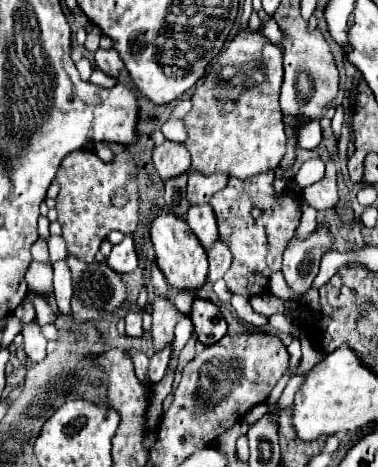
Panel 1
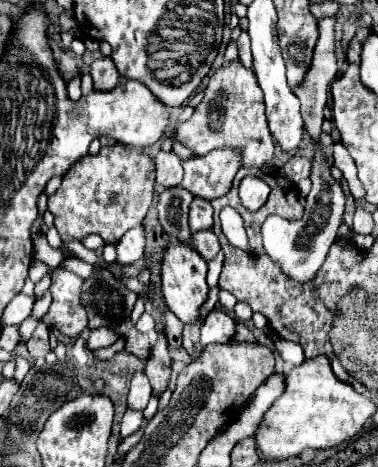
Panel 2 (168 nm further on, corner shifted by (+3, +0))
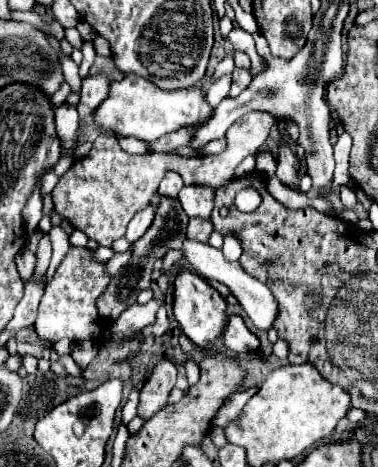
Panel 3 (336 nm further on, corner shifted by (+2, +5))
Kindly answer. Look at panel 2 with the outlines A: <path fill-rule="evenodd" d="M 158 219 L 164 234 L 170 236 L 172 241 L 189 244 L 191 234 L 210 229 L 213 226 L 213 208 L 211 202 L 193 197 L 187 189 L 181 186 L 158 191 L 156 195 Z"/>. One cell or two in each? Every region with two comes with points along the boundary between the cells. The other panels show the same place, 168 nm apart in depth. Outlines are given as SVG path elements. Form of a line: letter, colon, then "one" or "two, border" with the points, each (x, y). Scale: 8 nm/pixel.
A: two, border (193, 197), (188, 205), (188, 224), (191, 233)

